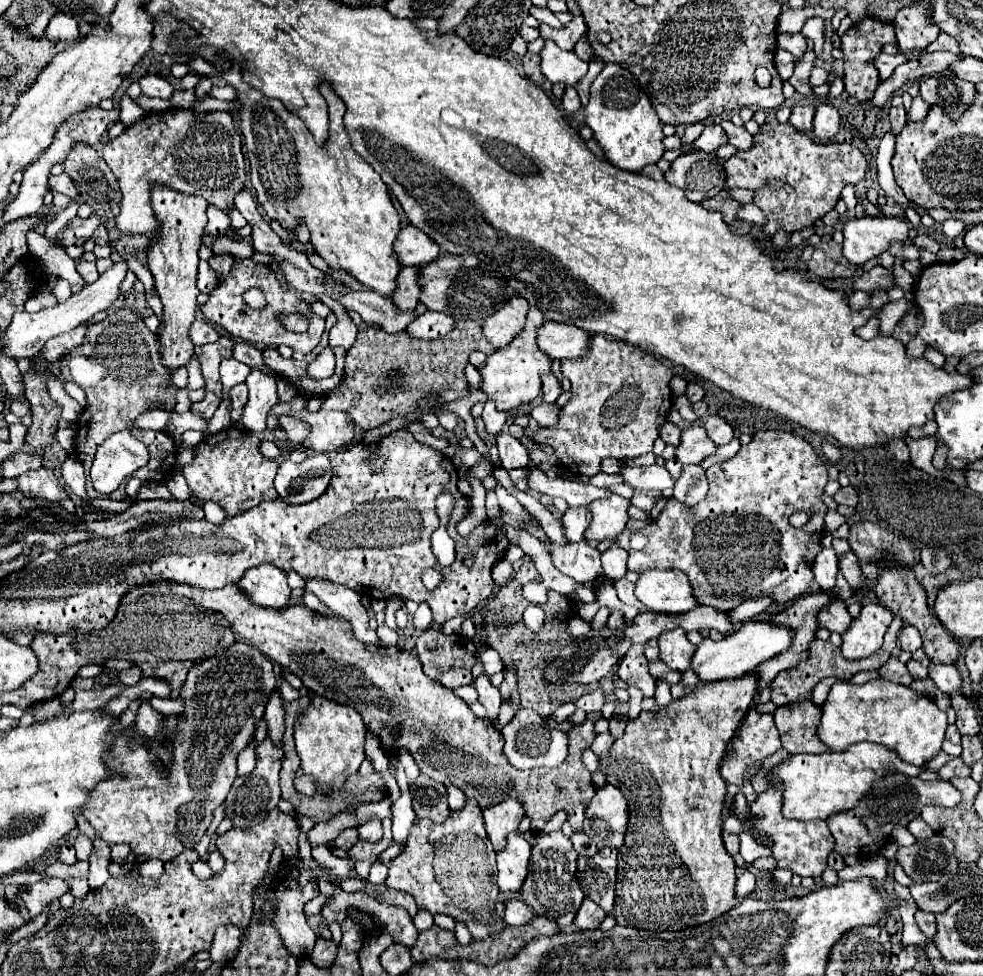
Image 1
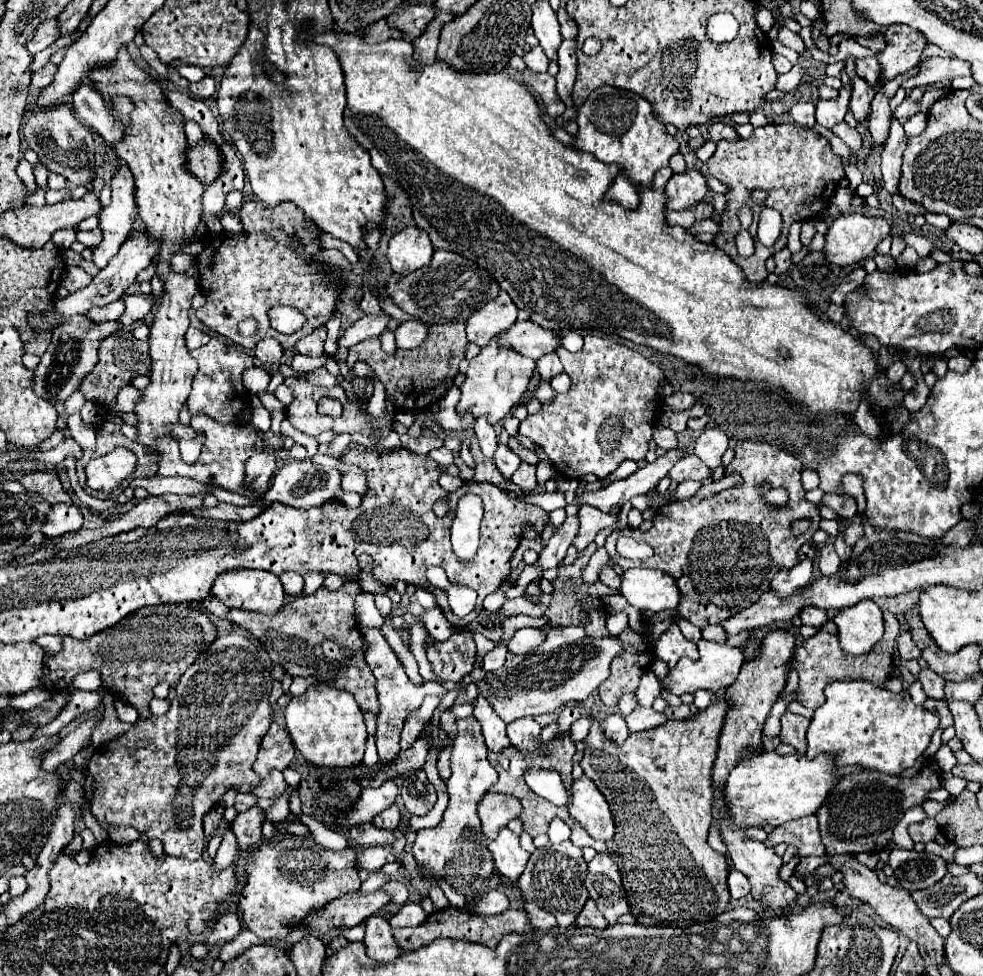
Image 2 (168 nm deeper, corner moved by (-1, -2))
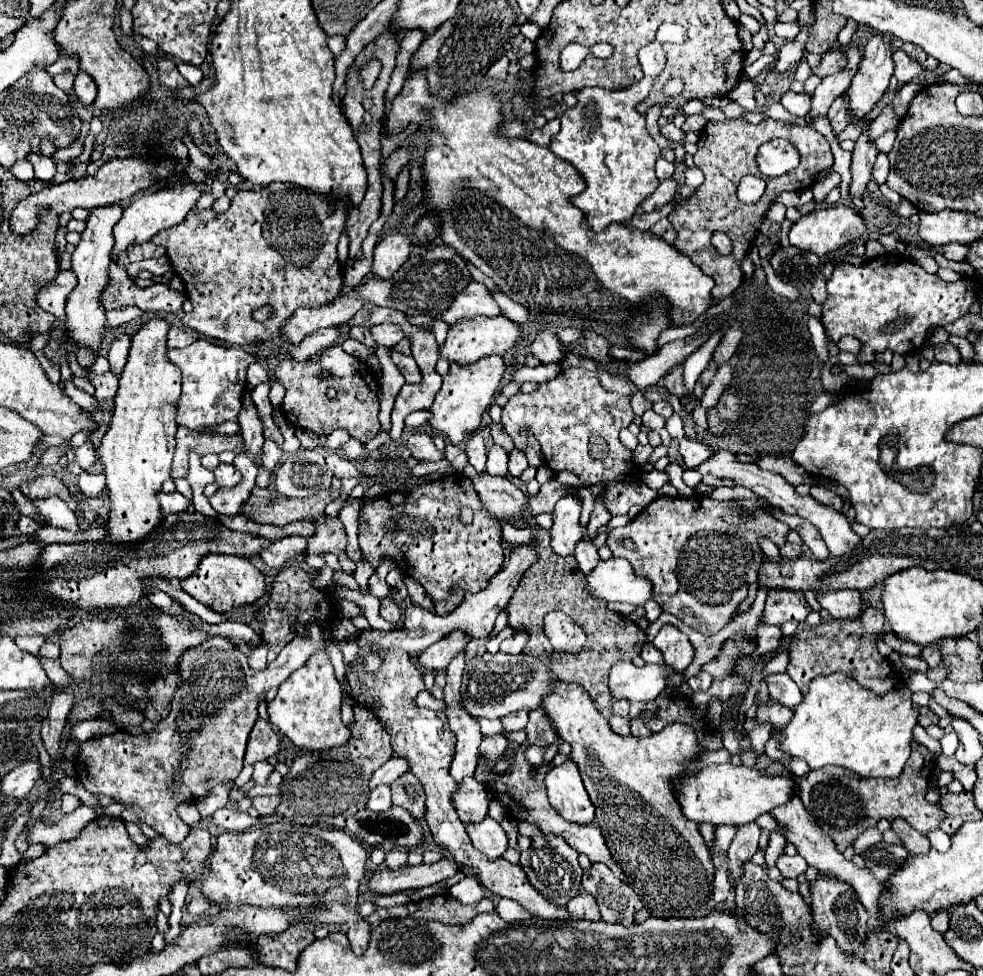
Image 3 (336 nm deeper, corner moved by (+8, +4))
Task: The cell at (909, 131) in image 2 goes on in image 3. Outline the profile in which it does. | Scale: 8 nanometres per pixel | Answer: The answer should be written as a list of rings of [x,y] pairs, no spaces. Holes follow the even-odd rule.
[[[890,129],[890,131],[886,131],[882,137],[878,137],[878,141],[876,141],[878,151],[886,151],[886,153],[888,153],[888,151],[892,149],[894,139],[896,139],[896,131],[894,131],[894,129]]]

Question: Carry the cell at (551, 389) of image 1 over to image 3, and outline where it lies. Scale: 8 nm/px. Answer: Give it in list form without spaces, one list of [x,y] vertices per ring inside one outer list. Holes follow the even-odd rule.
[[[540,333],[534,339],[530,351],[542,363],[558,363],[564,357],[562,347],[560,347],[560,341],[558,341],[558,337],[554,333]]]

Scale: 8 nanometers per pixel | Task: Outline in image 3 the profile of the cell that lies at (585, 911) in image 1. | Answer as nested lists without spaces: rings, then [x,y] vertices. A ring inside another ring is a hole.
[[[580,889],[578,895],[568,901],[566,909],[568,909],[570,917],[578,917],[578,919],[586,919],[586,921],[600,921],[598,905],[596,905],[594,897],[588,895],[584,889]]]

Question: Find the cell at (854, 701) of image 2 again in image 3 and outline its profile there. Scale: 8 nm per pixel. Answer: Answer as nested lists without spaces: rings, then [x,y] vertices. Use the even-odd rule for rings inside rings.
[[[832,673],[812,679],[792,721],[782,729],[786,739],[780,749],[804,759],[810,769],[838,765],[862,777],[898,777],[912,751],[910,743],[918,715],[908,687],[892,689],[880,697],[846,673]]]

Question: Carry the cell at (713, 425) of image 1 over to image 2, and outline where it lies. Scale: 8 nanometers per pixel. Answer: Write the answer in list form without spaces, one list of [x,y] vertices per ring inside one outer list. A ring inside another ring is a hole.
[[[705,429],[697,441],[695,441],[695,455],[711,469],[721,465],[721,457],[727,451],[729,439],[723,431],[717,429]]]

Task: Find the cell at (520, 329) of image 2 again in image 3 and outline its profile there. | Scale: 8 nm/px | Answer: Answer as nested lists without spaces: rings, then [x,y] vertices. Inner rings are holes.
[[[504,315],[476,317],[472,321],[460,321],[460,323],[452,325],[452,329],[448,331],[446,343],[440,347],[440,357],[468,365],[486,355],[504,355],[506,351],[514,349],[520,341],[522,341],[522,329],[518,323],[510,321],[508,317],[504,317]]]

